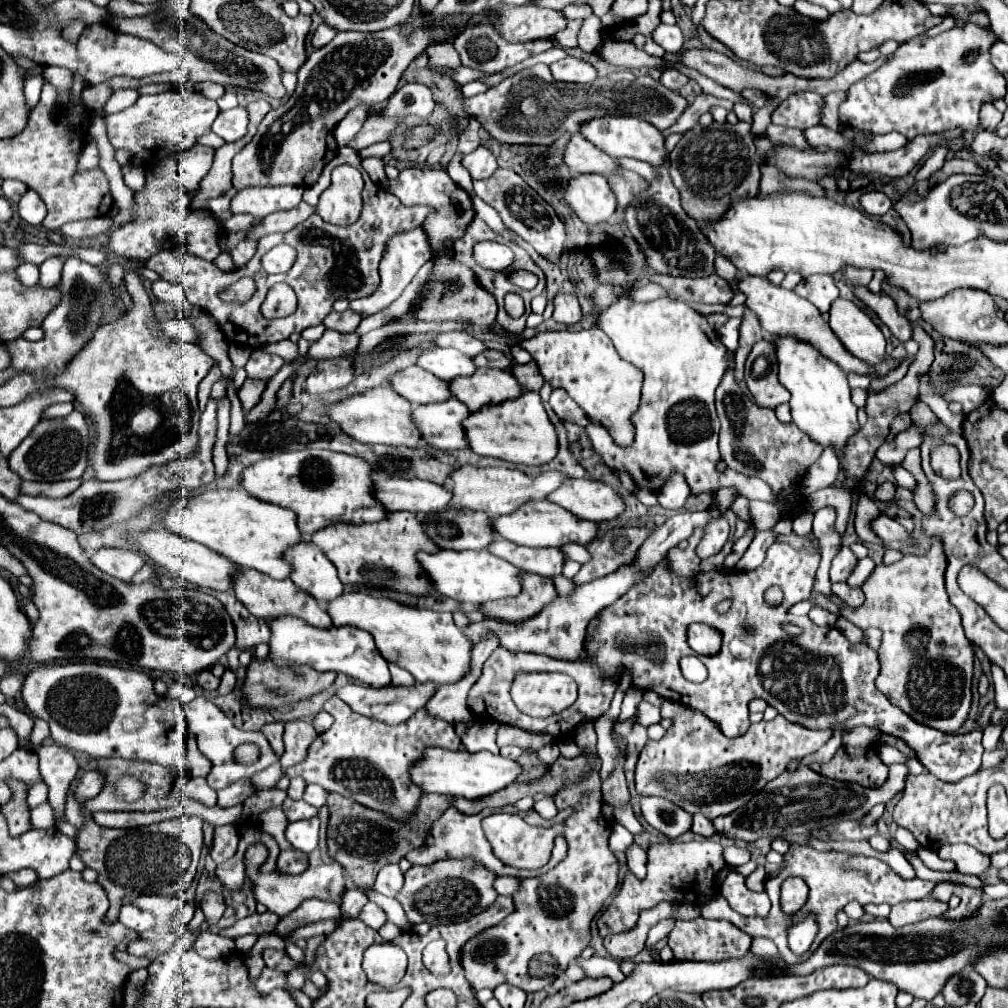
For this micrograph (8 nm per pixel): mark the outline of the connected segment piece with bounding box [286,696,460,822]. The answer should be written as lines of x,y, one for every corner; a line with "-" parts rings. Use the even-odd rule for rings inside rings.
336,696
324,704
324,710
334,716
332,728
312,742
308,758
296,768
288,768
286,776
304,776
306,782
316,782
328,792
338,792
362,806
384,812
396,822
408,822
418,810
424,790
410,780
410,770
426,748
458,750
460,746
454,724
424,716
424,710
416,712
408,724
400,724
400,728
388,728
378,720
360,716

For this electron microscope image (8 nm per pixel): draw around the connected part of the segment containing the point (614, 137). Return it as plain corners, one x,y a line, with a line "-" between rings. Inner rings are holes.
610,114
604,118
594,118
588,124
584,124
582,134
586,140
596,144
600,150
608,152
608,156
612,156
612,158
638,158
652,166
664,166
664,168
670,166
670,158
664,148
664,138
662,138
660,130
652,128
652,124
648,124
646,120
640,120
634,116

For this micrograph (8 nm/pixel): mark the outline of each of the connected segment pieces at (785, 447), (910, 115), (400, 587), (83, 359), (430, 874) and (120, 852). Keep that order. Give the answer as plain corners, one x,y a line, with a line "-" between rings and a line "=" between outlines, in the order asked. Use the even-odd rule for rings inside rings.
734,374
722,378
720,386
716,388
716,410
722,422
720,428
720,454
722,460
736,472
746,476
762,478
772,492
782,502
788,514
800,514
798,510
806,508
806,500
802,496
800,504
800,490
802,480
798,472
808,470
808,436
796,428
796,424
784,424
776,418
772,408
758,406
750,394
746,394
734,380
=
966,24
964,28
952,28
940,32
938,36
916,36
910,42
898,46
898,50
872,74
848,88
846,100
840,104
840,122
850,128
886,134
900,132
908,140
918,134
936,134
948,128
964,128
964,132
974,132
980,124
978,112
984,102
1004,98
1006,80
990,62
990,46
1000,38
988,28
978,24
=
394,512
380,524
332,524
312,534
312,544
316,544
332,564
336,564
342,584
364,586
366,582
370,588
396,590
412,596
428,596
432,592
432,580
420,566
416,554
438,552
438,546
426,536
422,518
412,512
-
382,570
388,570
388,584
384,582
=
126,272
124,281
130,292
134,306
110,326
100,326
96,336
84,346
80,356
64,368
56,380
50,384
60,384
76,396
76,400
84,406
86,418
90,420
96,440
92,448
92,470
96,480
122,480
138,476
154,464
168,464
180,456
192,454
198,444
198,422
200,408
196,400
198,384
214,366
214,360
198,346
190,342
178,342
174,338
160,338
158,322
154,318
154,310
150,298
135,272
=
446,858
446,860
438,860
434,864
428,864
428,866
414,864
404,876
406,876
404,888
400,890
400,894
396,898
402,904
406,916
412,924
464,922
472,916
484,912
498,896
494,890
496,874
472,858
458,858
458,860
=
86,816
82,832
78,830
80,858
88,868
98,872
98,882
108,892
110,900
110,910
106,914
108,922
118,920
120,906
124,904
122,898
142,894
176,896
178,892
184,892
196,874
200,850
202,850
202,820
196,816
174,818
134,830
100,828
92,820
92,816

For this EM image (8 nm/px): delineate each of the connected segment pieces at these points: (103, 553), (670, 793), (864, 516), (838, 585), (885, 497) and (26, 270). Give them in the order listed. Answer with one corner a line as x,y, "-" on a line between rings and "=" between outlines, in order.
100,548
90,556
90,560
96,562
102,572
108,572
124,582
130,582
132,576
144,566
144,556
126,548
=
666,699
660,708
662,718
672,719
672,726
660,740
648,740
640,752
636,792
640,796
664,796
680,808
692,814
700,812
710,820
744,806
766,782
780,776
792,760
816,752
834,736
834,728
810,730
778,714
772,722
752,724
742,736
726,738
718,724
712,724
700,710
=
860,492
857,496
855,511
854,526
858,536
865,542
881,543
870,527
871,522
880,515
880,504
872,497
=
836,582
832,584
832,590
850,606
850,608
858,608
864,602
865,596
862,590
858,588
850,588
846,582
=
884,482
884,484
880,484
880,486
876,488
874,498
876,498
878,502
892,502
892,500
894,500
894,492
896,492
896,486
894,486
892,482
=
22,264
18,270
16,270
16,276
18,276
18,280
20,280
20,284
22,286
36,286
38,284
38,266
34,266
34,264

